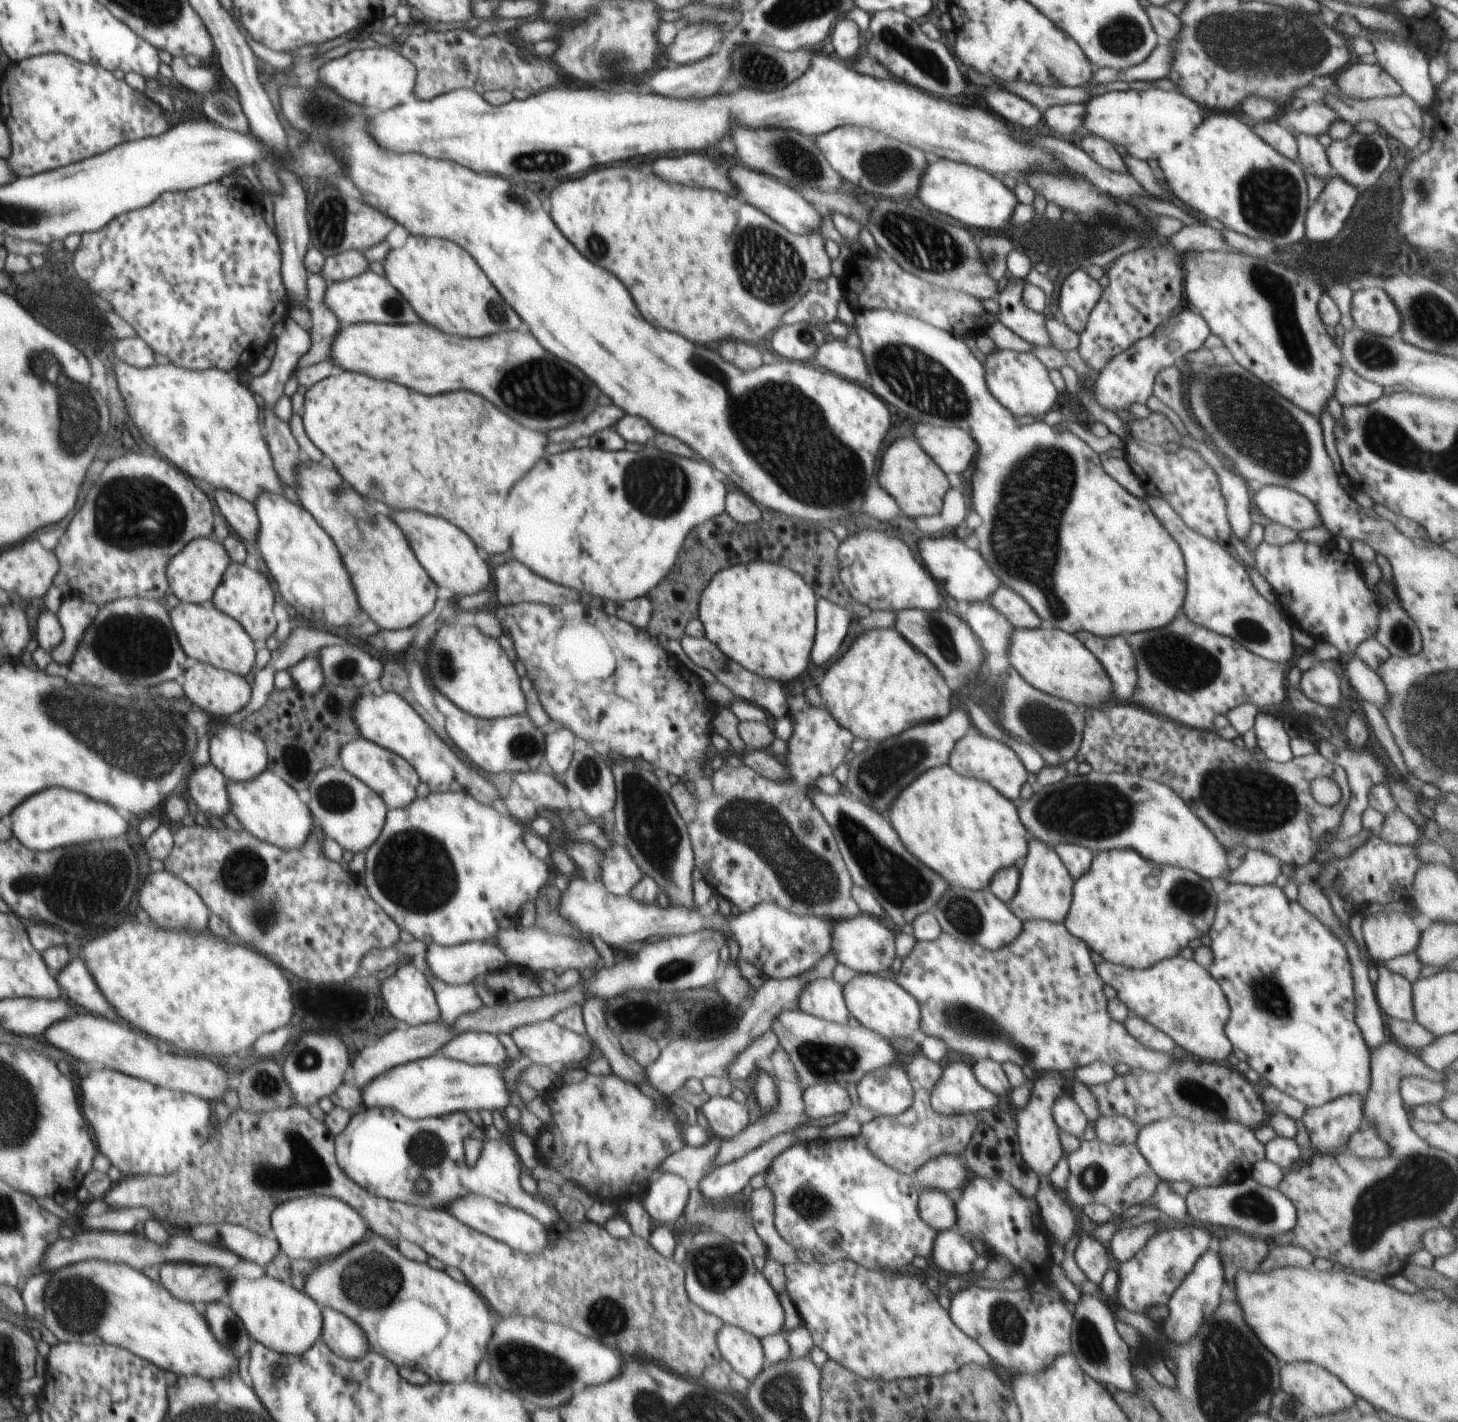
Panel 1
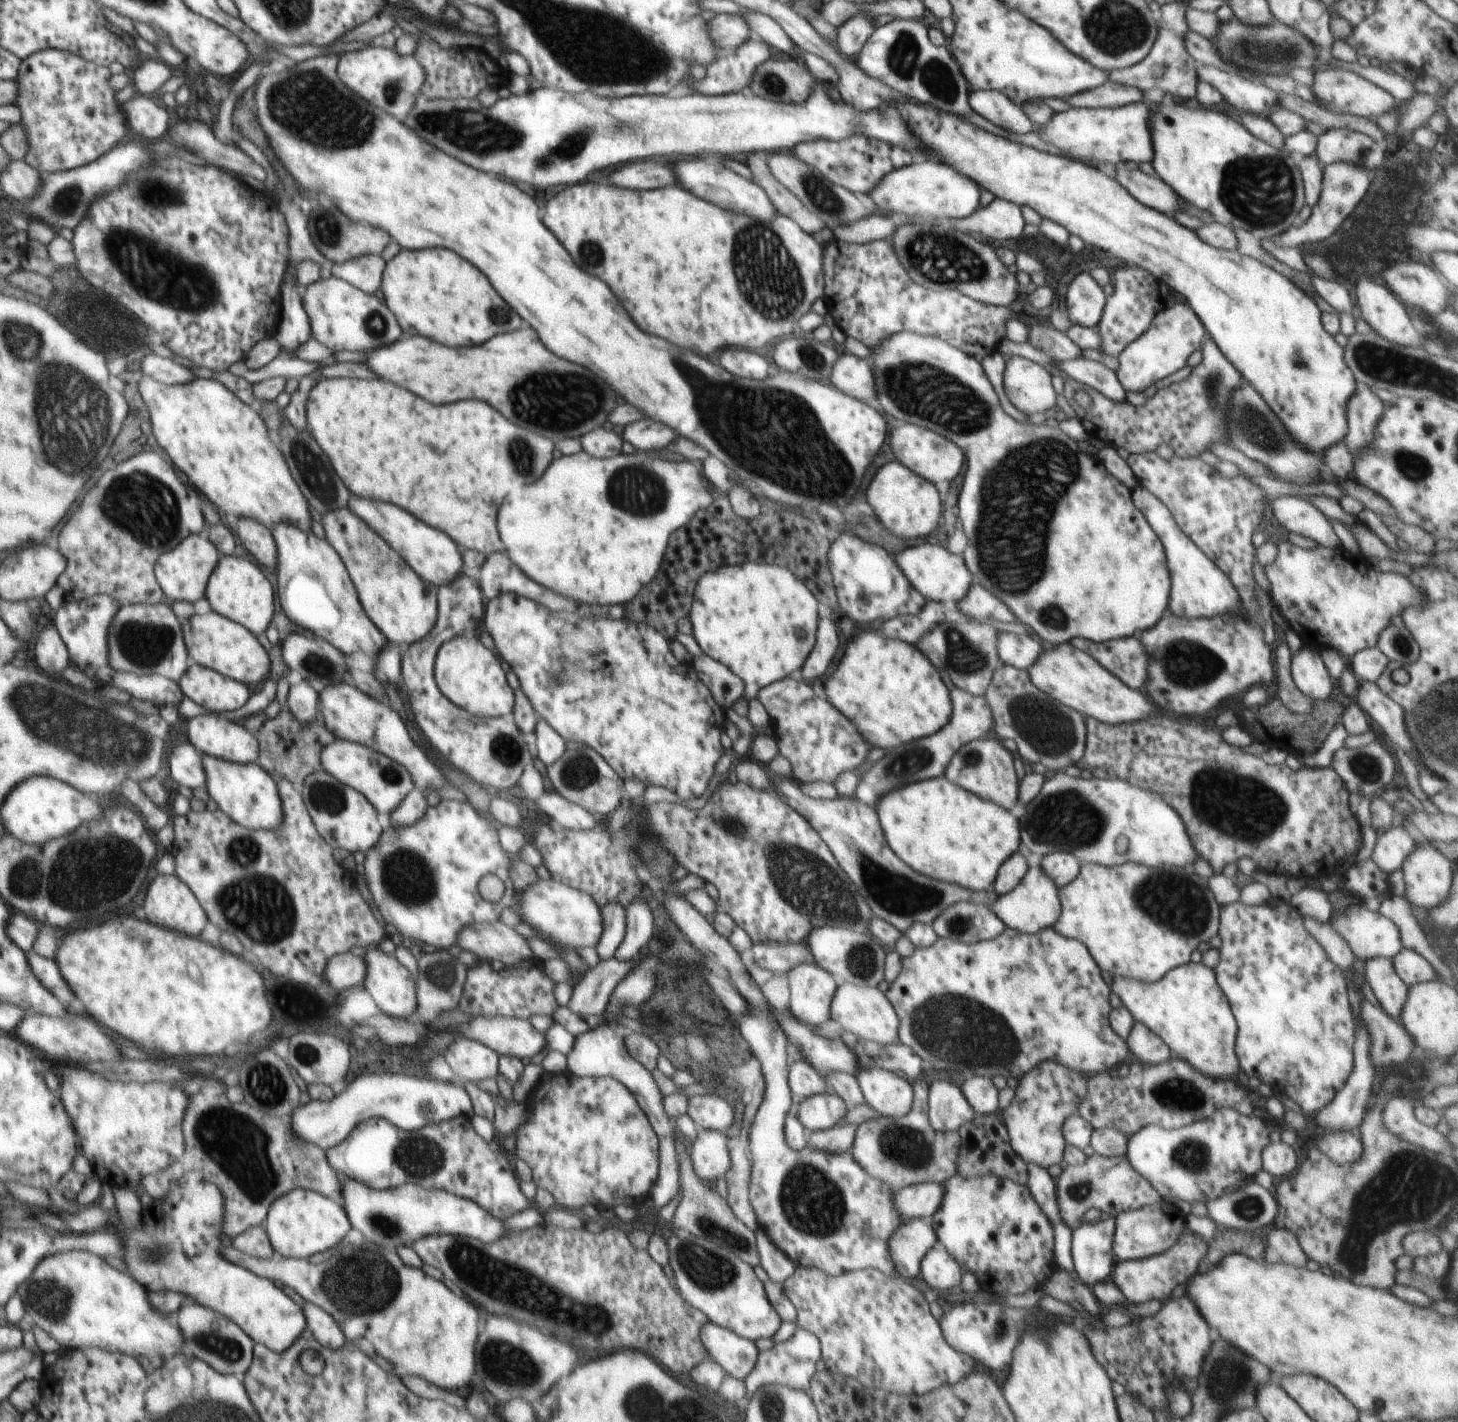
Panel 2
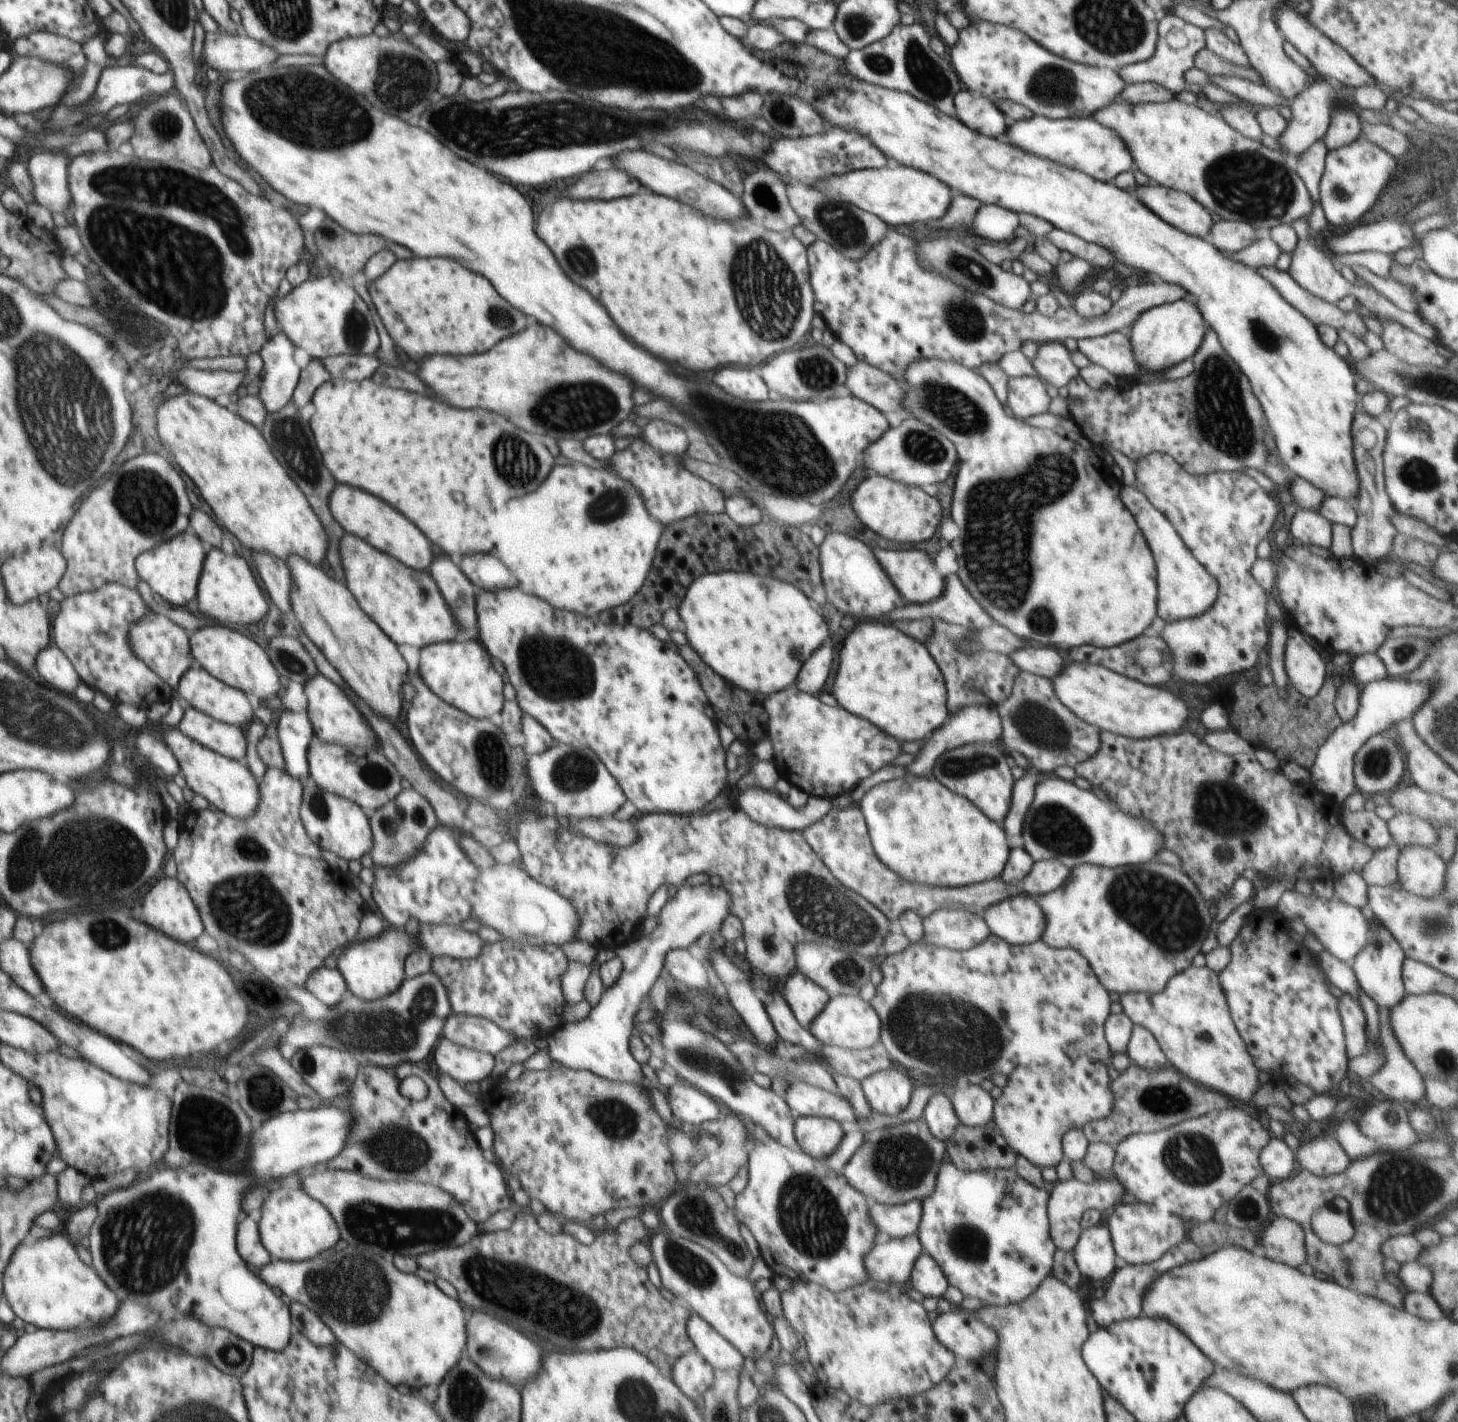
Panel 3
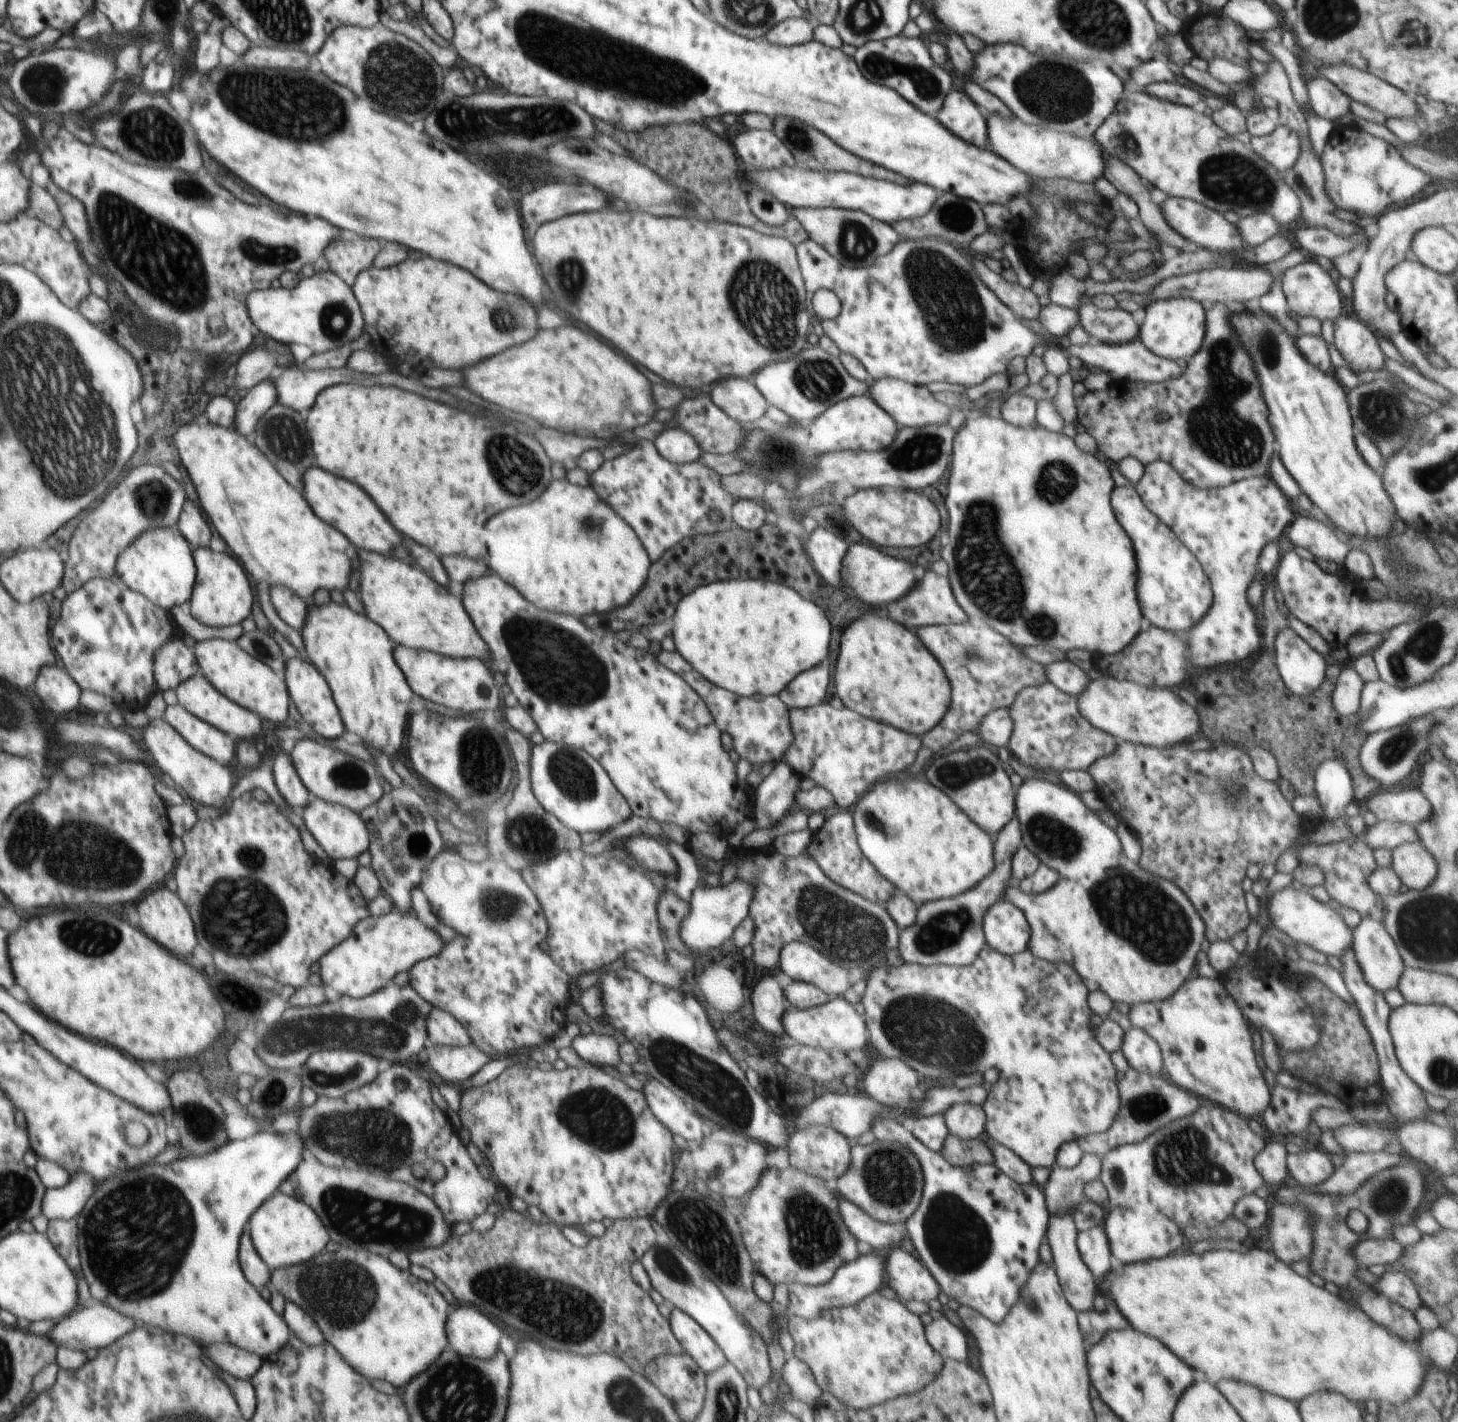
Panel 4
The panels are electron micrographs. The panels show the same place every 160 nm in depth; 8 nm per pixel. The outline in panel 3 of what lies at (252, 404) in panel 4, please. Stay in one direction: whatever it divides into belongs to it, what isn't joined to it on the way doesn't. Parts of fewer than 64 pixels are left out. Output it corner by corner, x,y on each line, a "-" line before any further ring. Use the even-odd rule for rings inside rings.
280,332
265,342
260,352
263,367
259,374
258,396
267,413
278,412
291,401
301,369
294,362
294,346

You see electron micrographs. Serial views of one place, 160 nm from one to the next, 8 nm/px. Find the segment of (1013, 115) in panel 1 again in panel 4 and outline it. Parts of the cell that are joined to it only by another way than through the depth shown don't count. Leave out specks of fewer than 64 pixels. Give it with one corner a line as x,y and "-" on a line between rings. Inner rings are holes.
952,90
948,93
936,120
940,120
940,124
954,136
964,138
964,142
990,150
990,146
986,146
986,120
964,91

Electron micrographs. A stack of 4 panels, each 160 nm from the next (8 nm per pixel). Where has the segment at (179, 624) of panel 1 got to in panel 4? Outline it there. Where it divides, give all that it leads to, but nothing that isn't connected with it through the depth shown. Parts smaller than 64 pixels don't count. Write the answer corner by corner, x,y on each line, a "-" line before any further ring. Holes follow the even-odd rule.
209,639
196,642
198,664
212,686
232,702
253,710
260,718
279,726
289,724
290,697
283,677
278,676
270,665
238,648
236,641

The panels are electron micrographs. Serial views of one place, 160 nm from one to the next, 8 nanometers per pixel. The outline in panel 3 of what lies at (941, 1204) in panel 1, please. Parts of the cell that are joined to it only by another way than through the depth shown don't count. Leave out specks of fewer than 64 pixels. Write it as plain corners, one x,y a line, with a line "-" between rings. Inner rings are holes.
914,1235
912,1238
880,1239
865,1254
863,1266
870,1281
893,1283
907,1287
915,1260
923,1246

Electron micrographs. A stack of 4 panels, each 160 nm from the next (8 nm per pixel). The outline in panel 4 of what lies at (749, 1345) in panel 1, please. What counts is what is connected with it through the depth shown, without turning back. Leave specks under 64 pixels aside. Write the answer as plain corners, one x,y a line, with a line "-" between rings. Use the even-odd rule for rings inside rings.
671,1308
669,1325
683,1352
690,1355
706,1375
727,1362
725,1354
714,1339
688,1314

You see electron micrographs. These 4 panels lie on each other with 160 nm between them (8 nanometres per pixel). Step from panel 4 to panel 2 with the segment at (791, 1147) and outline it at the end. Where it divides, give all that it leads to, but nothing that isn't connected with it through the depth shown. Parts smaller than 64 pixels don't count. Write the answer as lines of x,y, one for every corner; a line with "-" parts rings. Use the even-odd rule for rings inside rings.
826,1092
823,1095
812,1095
799,1101
797,1119
808,1133
823,1131
838,1125
846,1116
845,1102
835,1092

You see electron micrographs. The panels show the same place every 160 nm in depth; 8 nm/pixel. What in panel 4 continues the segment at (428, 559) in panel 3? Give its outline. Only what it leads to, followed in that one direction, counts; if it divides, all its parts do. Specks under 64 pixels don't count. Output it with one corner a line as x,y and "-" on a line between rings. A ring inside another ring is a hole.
318,465
306,468
301,474
301,481
300,492
312,512
322,522
340,530
354,546
389,556
392,548
402,542
402,536
394,530
394,526
386,520
386,516
378,510
378,506
370,500
370,496
354,482
348,482
345,478
325,471

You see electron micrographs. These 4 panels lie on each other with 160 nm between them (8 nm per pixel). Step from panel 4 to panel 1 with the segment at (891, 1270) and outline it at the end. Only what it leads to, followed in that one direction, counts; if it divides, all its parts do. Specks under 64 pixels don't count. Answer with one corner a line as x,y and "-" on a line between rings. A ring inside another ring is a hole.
950,1228
938,1233
929,1261
947,1276
967,1278
973,1276
973,1263
978,1258
972,1240
964,1238
960,1230

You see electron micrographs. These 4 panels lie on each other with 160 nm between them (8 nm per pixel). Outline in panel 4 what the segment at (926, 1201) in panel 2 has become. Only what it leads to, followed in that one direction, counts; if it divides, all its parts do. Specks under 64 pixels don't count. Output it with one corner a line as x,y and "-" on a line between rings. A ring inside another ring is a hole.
845,1198
838,1199
838,1210
842,1214
842,1220
848,1228
848,1232
855,1237
863,1250
878,1250
888,1248
890,1244
896,1244
902,1236
904,1223
898,1223
896,1227
891,1224
882,1224
880,1220
871,1219
864,1211
860,1212
858,1206

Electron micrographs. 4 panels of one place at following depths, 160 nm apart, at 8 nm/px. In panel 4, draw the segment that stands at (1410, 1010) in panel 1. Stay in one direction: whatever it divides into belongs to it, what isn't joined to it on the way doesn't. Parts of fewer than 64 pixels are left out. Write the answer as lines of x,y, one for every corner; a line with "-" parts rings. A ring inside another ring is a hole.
1364,915
1360,923
1353,929
1353,951
1362,971
1364,980
1382,994
1386,990
1397,988
1398,981
1404,972
1403,958
1396,943
1382,922
1375,920
1370,915

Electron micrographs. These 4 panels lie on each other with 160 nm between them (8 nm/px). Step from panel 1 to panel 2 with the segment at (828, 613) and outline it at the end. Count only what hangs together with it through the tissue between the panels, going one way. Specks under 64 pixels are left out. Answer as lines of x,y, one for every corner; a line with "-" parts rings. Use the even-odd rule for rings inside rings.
823,610
819,619
814,648
801,666
803,680
816,680
824,676
830,668
830,662
836,656
838,646
840,642
838,642
836,626
829,618
828,612

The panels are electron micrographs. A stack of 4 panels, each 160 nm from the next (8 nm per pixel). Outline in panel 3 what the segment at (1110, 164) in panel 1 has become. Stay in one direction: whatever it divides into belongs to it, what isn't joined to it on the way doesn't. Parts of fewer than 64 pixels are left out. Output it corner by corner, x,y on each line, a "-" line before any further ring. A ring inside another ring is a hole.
1152,182
1148,187
1138,185
1134,192
1142,198
1140,202
1178,230
1200,238
1210,234
1214,224
1212,214
1190,195

